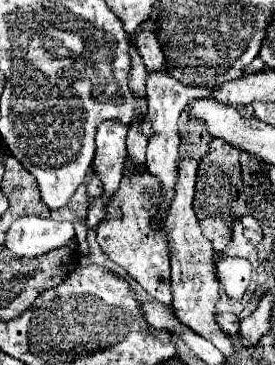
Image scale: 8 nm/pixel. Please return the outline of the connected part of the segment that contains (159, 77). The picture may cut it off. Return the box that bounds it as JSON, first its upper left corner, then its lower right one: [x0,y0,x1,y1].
[146,74,214,216]

